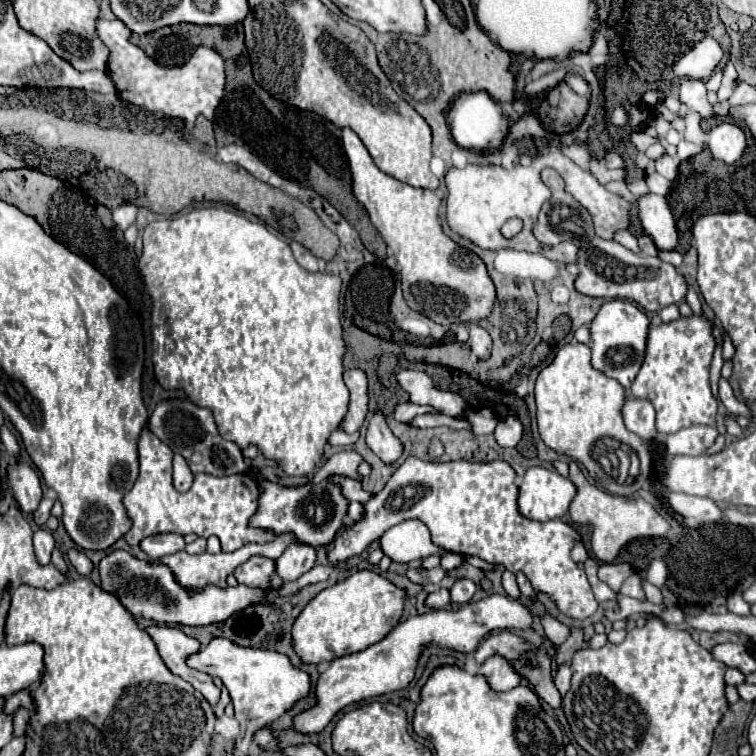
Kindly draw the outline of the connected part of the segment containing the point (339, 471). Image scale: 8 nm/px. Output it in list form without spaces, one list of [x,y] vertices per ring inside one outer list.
[[[341,451],[341,453],[335,453],[311,479],[311,483],[319,483],[331,475],[343,475],[343,477],[349,477],[349,479],[355,479],[355,481],[363,481],[363,475],[359,473],[359,465],[363,463],[363,457],[355,451]]]

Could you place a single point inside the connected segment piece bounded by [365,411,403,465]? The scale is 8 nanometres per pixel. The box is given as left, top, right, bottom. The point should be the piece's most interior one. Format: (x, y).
(383, 443)

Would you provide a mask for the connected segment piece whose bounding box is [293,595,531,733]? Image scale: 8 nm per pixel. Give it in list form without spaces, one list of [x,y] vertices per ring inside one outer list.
[[[489,595],[477,603],[465,603],[455,611],[431,609],[423,615],[409,617],[407,621],[399,623],[383,641],[367,647],[365,651],[333,659],[333,663],[319,675],[317,705],[295,717],[293,721],[295,729],[303,733],[319,733],[347,705],[397,689],[405,689],[413,681],[419,657],[427,645],[451,649],[457,653],[469,653],[475,651],[479,641],[495,629],[529,629],[529,627],[531,627],[529,609],[517,599],[511,599],[507,595]]]

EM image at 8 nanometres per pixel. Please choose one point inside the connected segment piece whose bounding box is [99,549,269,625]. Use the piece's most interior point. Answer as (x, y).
(150, 591)

